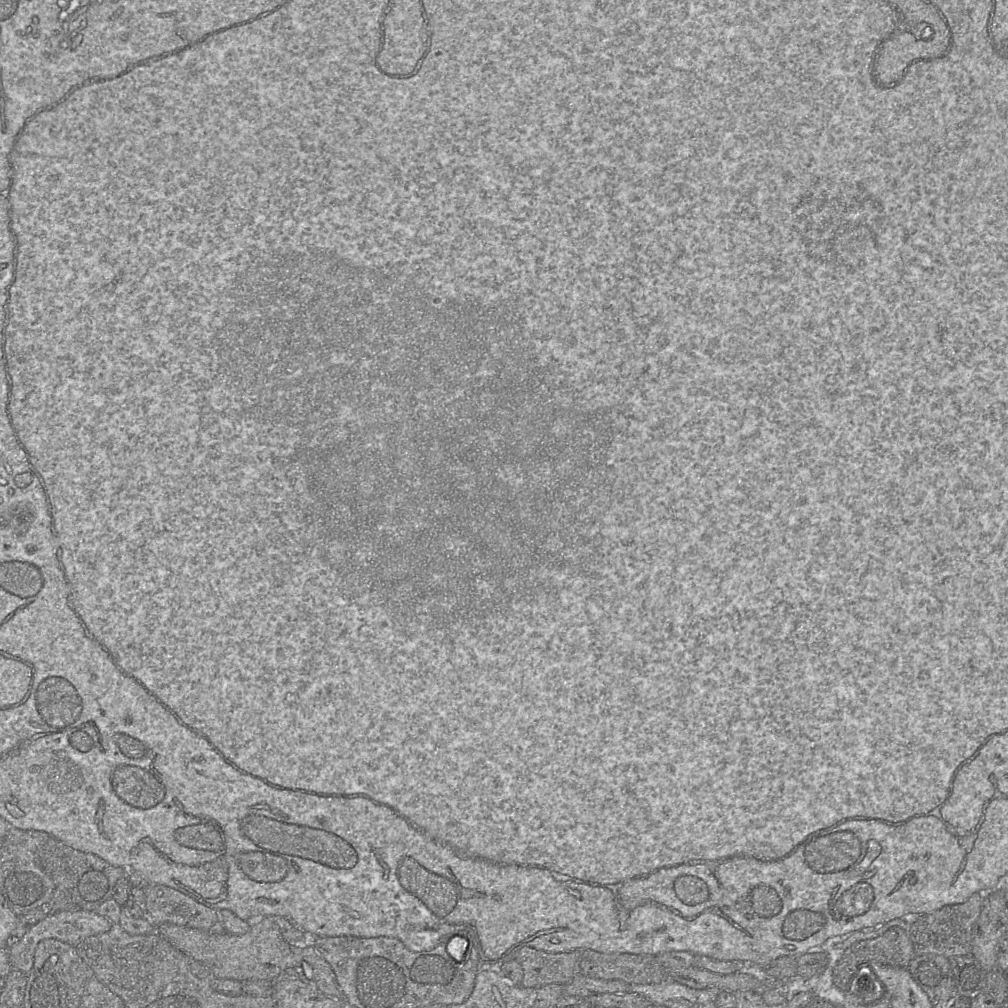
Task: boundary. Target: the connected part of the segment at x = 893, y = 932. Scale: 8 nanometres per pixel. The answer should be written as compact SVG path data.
M892 927L875 938L853 943L839 954L832 969L832 982L839 990L853 992L854 989L860 996L860 992L864 991L864 984L861 985L861 981L872 979L870 969L865 965L875 963L878 965L907 968L915 955L915 949L908 932L900 927Z

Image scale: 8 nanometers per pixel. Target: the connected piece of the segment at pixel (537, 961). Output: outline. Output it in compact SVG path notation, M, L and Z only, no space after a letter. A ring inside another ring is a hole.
M524 946L516 953L516 960L523 968L523 978L520 983L525 988L539 989L549 984L568 984L578 973L581 951L551 953L529 946Z

